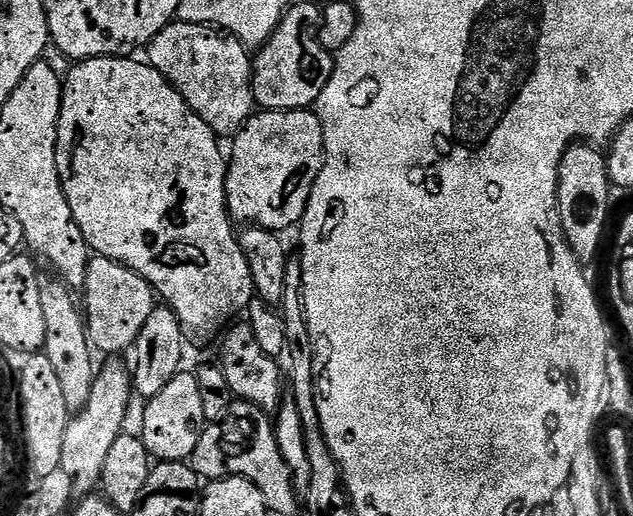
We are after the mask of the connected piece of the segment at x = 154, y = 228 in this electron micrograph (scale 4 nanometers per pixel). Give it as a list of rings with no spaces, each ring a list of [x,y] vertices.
[[[107,57],[84,59],[75,62],[71,67],[74,68],[70,72],[65,72],[62,88],[62,112],[58,122],[58,172],[62,178],[62,188],[68,197],[68,205],[72,205],[76,225],[80,225],[80,233],[84,233],[91,252],[122,263],[140,277],[147,279],[160,296],[161,302],[176,313],[183,331],[188,333],[191,340],[217,340],[220,332],[229,328],[237,320],[234,318],[241,311],[243,314],[256,297],[250,262],[238,240],[230,210],[226,207],[228,159],[224,151],[222,155],[222,147],[218,144],[221,143],[219,136],[214,134],[211,127],[187,105],[184,97],[180,97],[177,89],[157,69],[150,66],[149,62],[137,63],[134,57]]]

